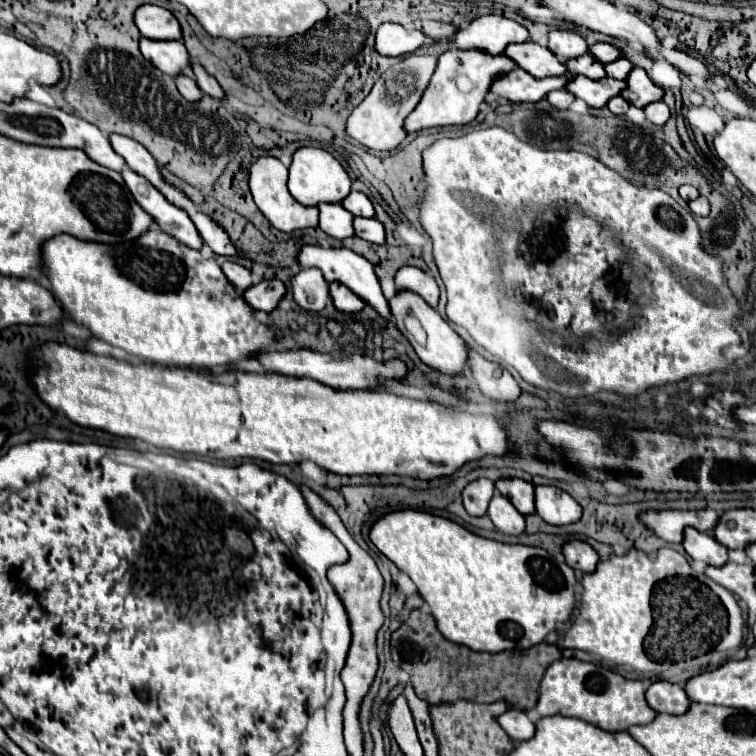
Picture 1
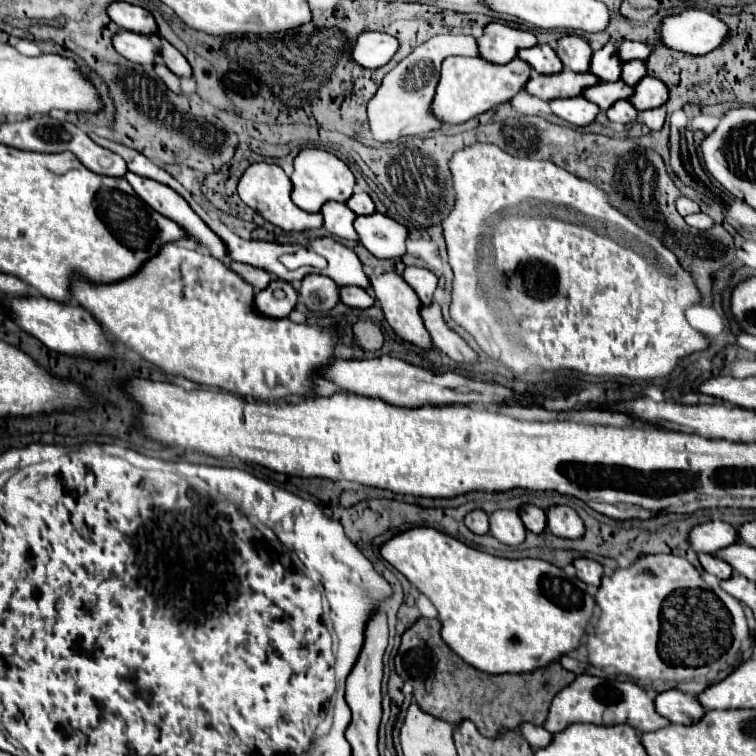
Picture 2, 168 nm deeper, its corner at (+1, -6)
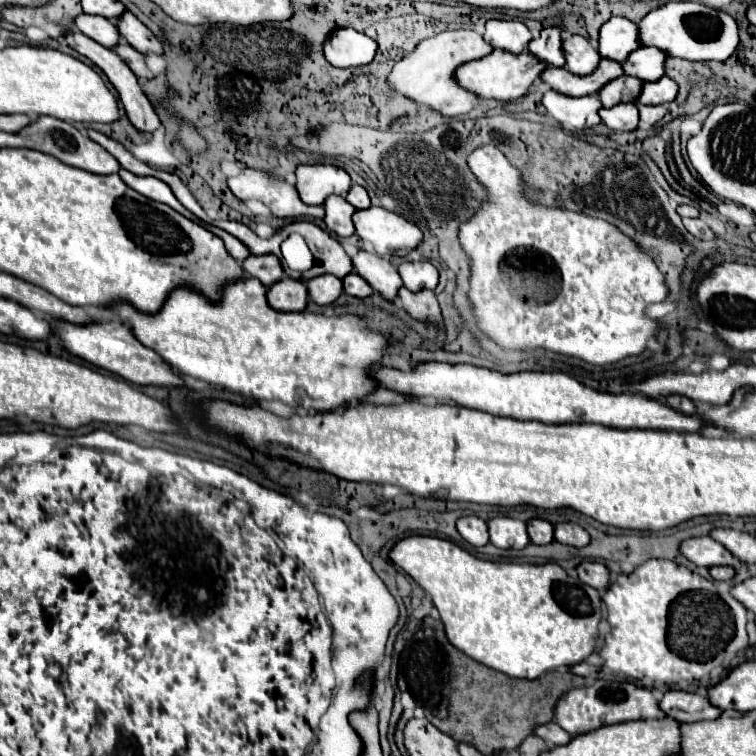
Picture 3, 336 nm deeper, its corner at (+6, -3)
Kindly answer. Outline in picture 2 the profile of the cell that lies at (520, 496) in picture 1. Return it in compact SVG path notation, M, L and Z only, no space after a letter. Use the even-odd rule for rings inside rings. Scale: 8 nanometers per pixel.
M524 506L520 510L520 518L524 520L524 526L534 534L542 534L546 530L546 512L536 506Z

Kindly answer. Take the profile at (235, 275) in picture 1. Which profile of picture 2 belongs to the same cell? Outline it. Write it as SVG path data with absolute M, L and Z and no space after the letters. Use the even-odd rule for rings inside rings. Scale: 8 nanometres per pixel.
M234 262L230 268L232 268L236 274L244 276L244 280L248 280L258 292L264 290L264 288L270 284L270 280L272 280L272 274L270 274L270 272L266 272L266 270L262 270L262 268L254 268L254 266L242 264L242 262Z

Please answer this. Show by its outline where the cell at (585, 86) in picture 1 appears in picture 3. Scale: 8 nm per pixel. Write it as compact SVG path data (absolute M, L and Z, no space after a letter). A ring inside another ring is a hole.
M629 75L617 77L615 81L609 81L597 95L603 103L603 107L615 107L619 101L627 103L627 101L635 101L641 93L641 81Z

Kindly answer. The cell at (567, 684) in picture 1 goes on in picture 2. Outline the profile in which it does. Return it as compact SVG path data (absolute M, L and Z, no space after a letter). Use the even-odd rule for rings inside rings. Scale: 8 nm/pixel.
M590 674L576 676L576 680L570 686L566 686L562 692L554 696L544 728L548 728L548 732L552 734L558 734L576 722L592 722L592 724L602 724L602 726L630 724L638 732L652 732L670 724L668 718L656 712L654 700L638 684L604 680L604 678L596 678Z

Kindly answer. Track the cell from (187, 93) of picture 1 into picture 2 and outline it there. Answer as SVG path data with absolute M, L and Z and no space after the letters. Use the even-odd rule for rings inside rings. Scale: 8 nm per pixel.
M156 62L154 64L154 72L162 78L162 82L170 88L170 90L174 90L174 92L180 92L180 84L178 84L178 76L174 74L174 72L170 72L168 68L164 68L164 62Z

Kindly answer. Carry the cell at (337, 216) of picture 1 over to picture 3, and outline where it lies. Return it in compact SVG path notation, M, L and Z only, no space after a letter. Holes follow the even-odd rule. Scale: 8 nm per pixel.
M331 195L327 197L327 201L323 203L325 207L325 225L329 231L333 231L339 237L351 237L355 233L351 215L355 213L355 207L349 205L343 197L339 195Z

